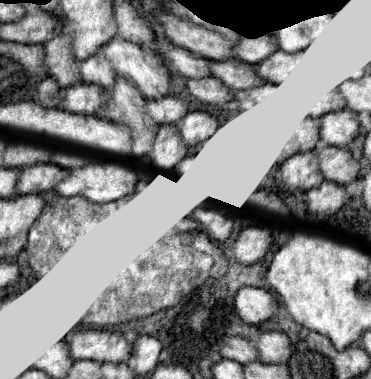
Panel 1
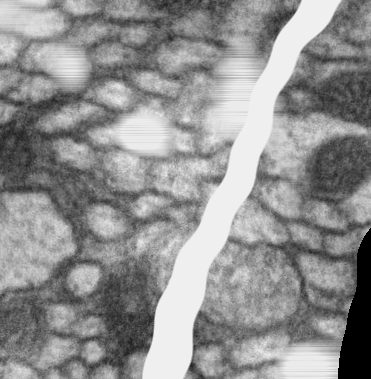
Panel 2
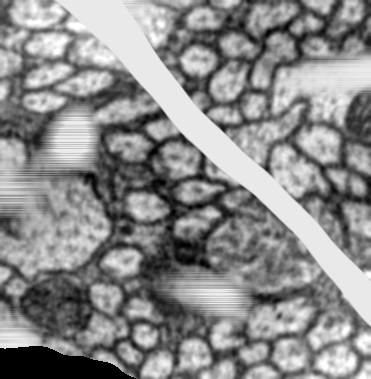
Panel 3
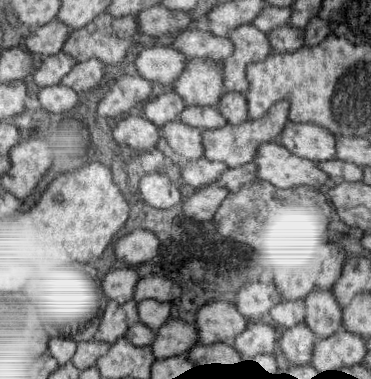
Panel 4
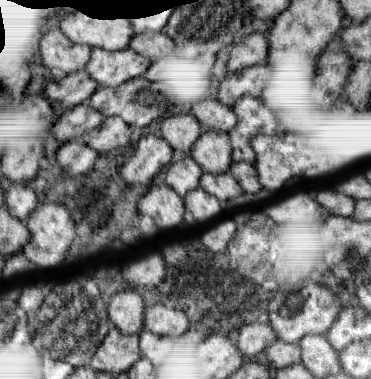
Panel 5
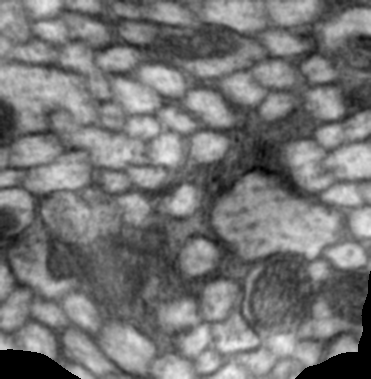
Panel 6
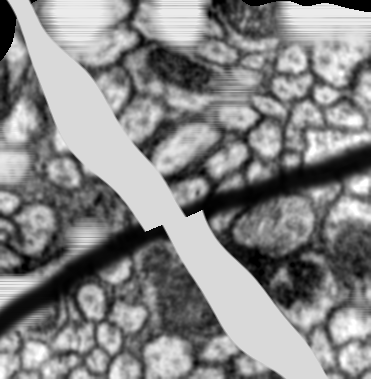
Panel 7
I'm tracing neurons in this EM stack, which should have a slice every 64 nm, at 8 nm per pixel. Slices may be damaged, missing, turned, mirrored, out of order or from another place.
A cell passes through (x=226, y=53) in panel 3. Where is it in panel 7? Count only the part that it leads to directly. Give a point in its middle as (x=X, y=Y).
(x=268, y=106)

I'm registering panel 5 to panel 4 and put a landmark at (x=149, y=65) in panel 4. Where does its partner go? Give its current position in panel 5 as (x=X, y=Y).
(x=166, y=129)

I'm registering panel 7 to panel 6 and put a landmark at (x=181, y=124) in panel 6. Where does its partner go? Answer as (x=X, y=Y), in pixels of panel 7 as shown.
(x=218, y=162)

